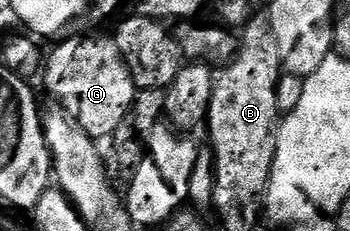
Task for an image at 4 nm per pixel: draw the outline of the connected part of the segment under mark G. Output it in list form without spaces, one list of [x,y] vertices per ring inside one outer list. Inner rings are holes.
[[[65,37],[52,50],[52,55],[47,55],[46,65],[42,70],[44,86],[53,94],[55,105],[60,106],[66,113],[72,115],[74,121],[84,129],[94,140],[111,139],[113,132],[126,120],[130,108],[134,104],[138,93],[136,82],[132,78],[130,68],[122,60],[115,41],[108,38],[68,38]]]

